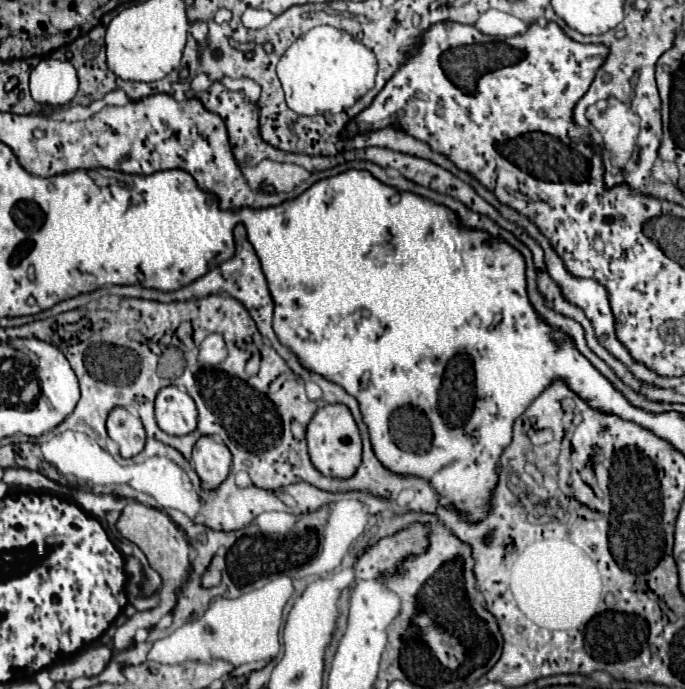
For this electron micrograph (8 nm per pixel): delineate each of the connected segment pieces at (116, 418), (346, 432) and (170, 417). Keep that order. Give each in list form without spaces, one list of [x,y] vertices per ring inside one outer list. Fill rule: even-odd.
[[[114,408],[106,422],[108,436],[118,442],[122,458],[134,458],[146,446],[146,432],[140,418],[132,416],[126,408]]]
[[[324,404],[318,408],[314,418],[308,424],[306,432],[306,442],[308,442],[308,454],[312,466],[322,472],[324,476],[334,476],[334,478],[350,478],[362,460],[362,438],[358,432],[356,422],[352,420],[352,414],[344,404]]]
[[[166,386],[156,396],[156,422],[172,436],[184,436],[196,430],[196,404],[188,392]]]

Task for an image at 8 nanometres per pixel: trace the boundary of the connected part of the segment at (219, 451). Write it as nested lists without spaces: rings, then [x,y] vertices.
[[[202,436],[192,452],[192,466],[204,490],[216,490],[230,474],[232,454],[212,436]]]

